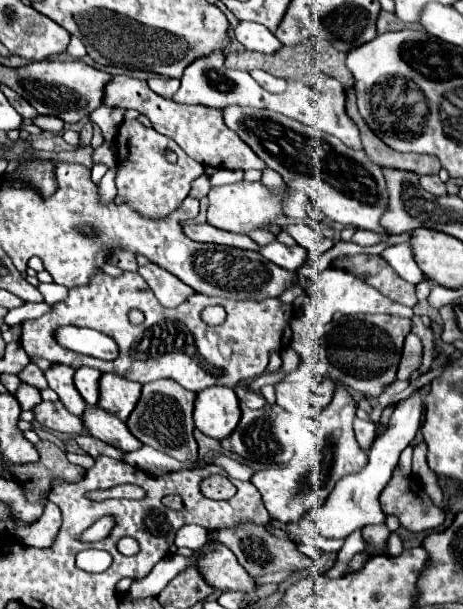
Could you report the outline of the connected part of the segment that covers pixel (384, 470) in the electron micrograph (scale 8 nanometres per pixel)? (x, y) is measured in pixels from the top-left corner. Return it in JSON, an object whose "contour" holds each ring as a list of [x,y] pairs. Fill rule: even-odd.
{"contour":[[[417,390],[407,400],[399,402],[389,418],[389,424],[385,426],[385,430],[381,434],[375,436],[371,448],[367,450],[367,456],[369,456],[367,464],[359,472],[351,472],[351,474],[343,476],[335,484],[335,490],[327,498],[327,502],[315,510],[317,518],[321,522],[321,534],[325,538],[347,538],[357,528],[385,522],[385,514],[379,506],[379,494],[391,480],[393,470],[399,460],[399,454],[411,444],[411,440],[415,438],[415,434],[419,430],[421,414],[423,414],[421,406],[423,406],[423,390]]]}

